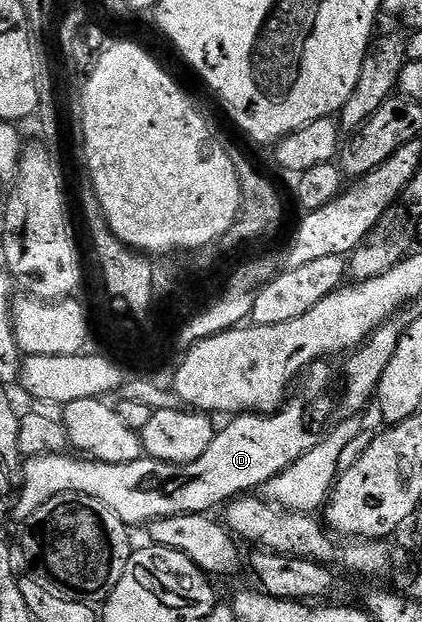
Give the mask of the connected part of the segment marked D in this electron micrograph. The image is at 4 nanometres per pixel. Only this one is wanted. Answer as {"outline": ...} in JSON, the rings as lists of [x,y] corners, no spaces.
{"outline":[[[394,317],[389,320],[388,323],[384,323],[377,331],[374,331],[360,347],[354,347],[351,351],[346,351],[336,357],[326,357],[317,360],[309,367],[305,369],[304,375],[301,376],[299,382],[296,384],[295,390],[286,398],[285,402],[272,413],[242,413],[236,417],[230,418],[229,423],[225,428],[218,430],[213,436],[211,445],[207,445],[207,453],[203,453],[203,457],[199,457],[195,461],[190,463],[163,463],[158,459],[151,459],[148,457],[142,457],[135,461],[127,461],[127,465],[111,465],[110,463],[98,463],[96,461],[90,461],[85,457],[74,457],[72,454],[66,453],[63,455],[44,455],[43,457],[35,457],[34,459],[25,459],[23,463],[23,470],[21,473],[21,482],[19,484],[19,492],[21,496],[17,499],[17,515],[21,518],[21,521],[28,521],[29,518],[35,513],[35,509],[39,509],[43,505],[47,505],[47,501],[51,501],[51,497],[59,497],[63,493],[79,493],[80,495],[86,495],[92,499],[99,500],[104,507],[111,509],[111,513],[115,513],[115,517],[119,517],[119,521],[123,521],[126,525],[134,525],[133,523],[142,523],[142,525],[148,525],[155,519],[163,519],[165,517],[175,517],[176,515],[204,515],[212,512],[212,507],[220,508],[222,505],[228,504],[230,501],[244,496],[246,493],[253,493],[256,489],[264,488],[265,483],[271,481],[279,473],[283,473],[287,470],[293,462],[299,461],[301,457],[311,449],[314,449],[319,445],[321,439],[323,439],[330,432],[334,426],[335,421],[352,419],[359,415],[359,411],[376,396],[377,386],[379,381],[383,377],[383,369],[387,369],[387,361],[391,361],[391,357],[395,353],[395,349],[399,345],[399,337],[403,337],[405,332],[406,320],[401,317]]]}

